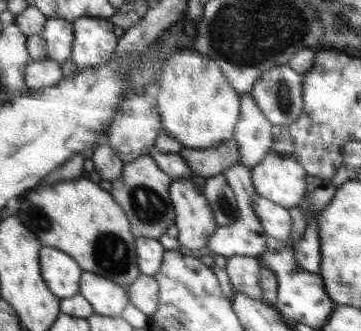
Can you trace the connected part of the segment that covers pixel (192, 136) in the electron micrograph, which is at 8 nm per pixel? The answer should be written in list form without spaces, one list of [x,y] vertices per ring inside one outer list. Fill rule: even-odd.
[[[184,49],[170,56],[162,67],[162,75],[155,82],[153,94],[157,97],[161,120],[164,124],[163,132],[178,140],[183,147],[208,149],[218,146],[220,140],[228,141],[232,132],[236,132],[237,123],[241,118],[241,94],[229,82],[226,82],[221,66],[192,49]]]

